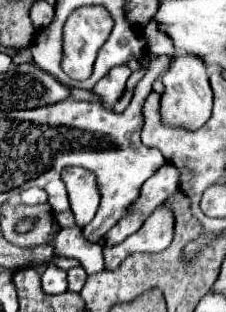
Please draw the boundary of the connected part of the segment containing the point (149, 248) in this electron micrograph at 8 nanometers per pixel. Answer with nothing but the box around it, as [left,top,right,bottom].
[103,204,173,270]

